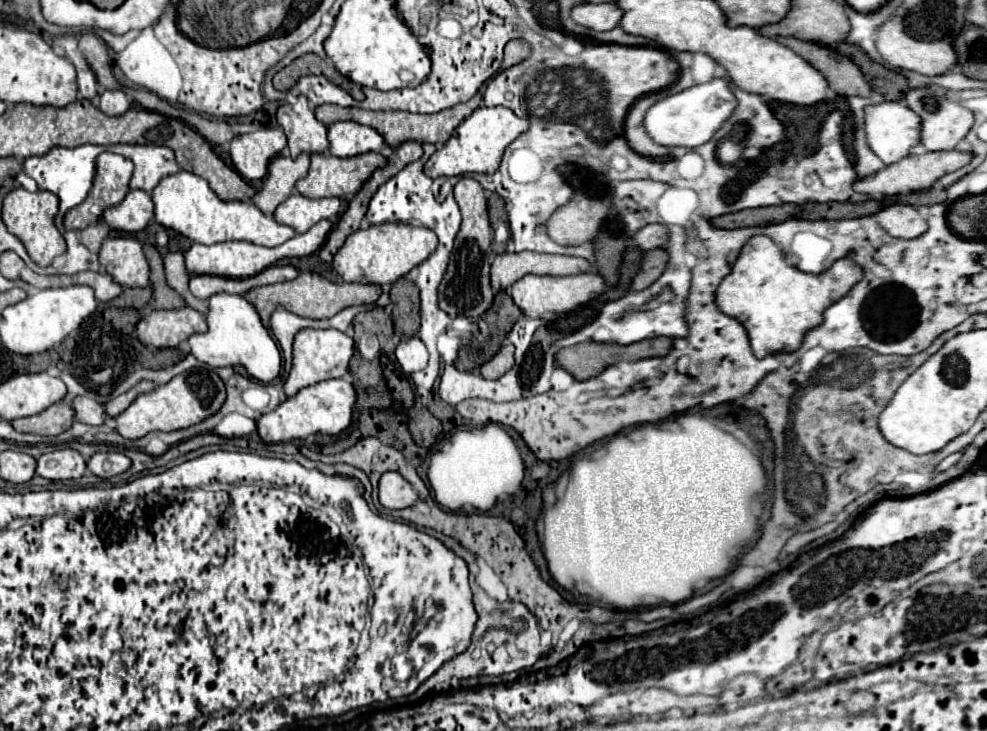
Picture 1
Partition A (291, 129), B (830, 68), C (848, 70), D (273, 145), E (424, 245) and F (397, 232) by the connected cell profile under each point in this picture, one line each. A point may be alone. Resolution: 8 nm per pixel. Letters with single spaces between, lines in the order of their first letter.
A
B C
D
E F

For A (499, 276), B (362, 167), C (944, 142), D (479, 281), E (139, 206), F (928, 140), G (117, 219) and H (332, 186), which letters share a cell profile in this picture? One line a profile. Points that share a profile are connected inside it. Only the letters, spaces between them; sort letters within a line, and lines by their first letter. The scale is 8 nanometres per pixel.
A
B H
C F
D
E G

